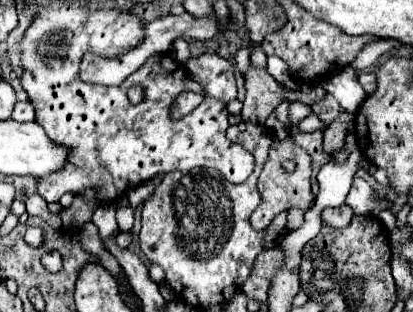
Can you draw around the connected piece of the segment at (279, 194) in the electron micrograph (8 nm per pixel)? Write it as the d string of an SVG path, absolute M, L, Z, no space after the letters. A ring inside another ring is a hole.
M280 139L272 141L268 161L266 161L266 165L260 173L260 179L258 179L258 191L262 193L262 203L250 215L250 223L256 231L262 231L264 227L270 225L270 221L278 213L282 213L284 209L290 209L292 201L294 201L294 207L300 207L302 211L308 211L314 205L314 197L312 197L312 191L310 191L310 175L312 175L310 163L312 163L310 155L302 147L298 147L294 141L280 141ZM284 159L296 159L298 165L296 165L294 173L284 173L282 171L282 161Z

